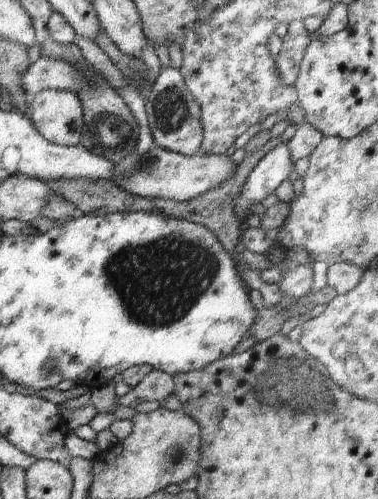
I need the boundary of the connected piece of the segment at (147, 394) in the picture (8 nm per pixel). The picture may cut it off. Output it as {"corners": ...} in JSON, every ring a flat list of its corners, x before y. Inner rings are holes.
{"corners":[[153,370,145,376,138,384,135,384,130,391,117,397,118,405,135,407,145,401,166,400,174,393,174,377,161,370]]}

